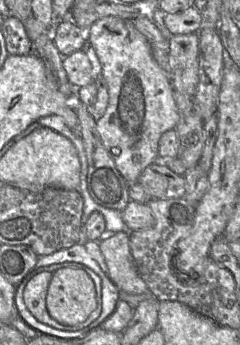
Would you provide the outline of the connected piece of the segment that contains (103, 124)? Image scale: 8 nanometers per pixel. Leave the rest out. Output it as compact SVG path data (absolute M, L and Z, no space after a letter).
M116 16L100 18L86 30L86 37L87 46L93 48L100 61L109 93L107 109L97 119L97 131L122 176L128 183L138 183L142 171L159 158L158 147L161 135L175 129L179 122L179 111L170 77L153 57L151 43L134 26L132 20Z

